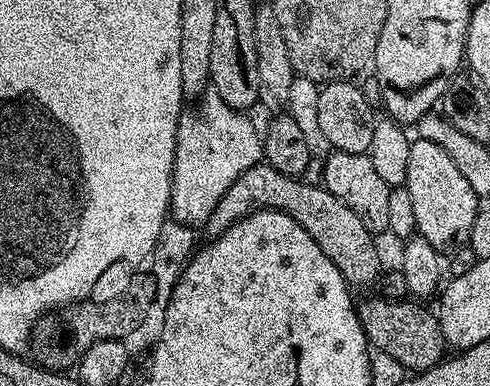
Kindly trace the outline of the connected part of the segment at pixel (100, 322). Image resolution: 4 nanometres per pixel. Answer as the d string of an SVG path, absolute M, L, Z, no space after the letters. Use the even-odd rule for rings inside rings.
M86 298L42 315L31 333L31 352L37 355L36 363L43 369L69 370L80 361L87 349L95 346L95 342L132 337L129 324L133 324L129 308L121 308L121 304L114 301L97 304L93 299Z

